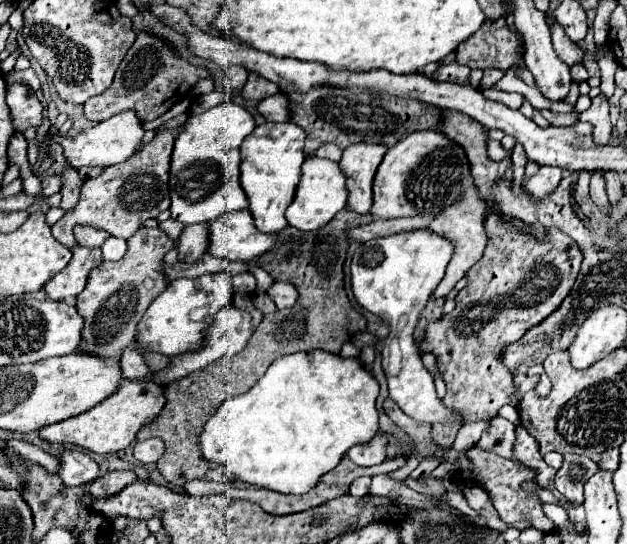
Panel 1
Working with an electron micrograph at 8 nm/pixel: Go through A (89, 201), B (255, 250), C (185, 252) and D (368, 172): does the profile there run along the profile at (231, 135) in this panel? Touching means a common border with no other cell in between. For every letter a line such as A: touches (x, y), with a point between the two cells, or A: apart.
A: touches (169, 168)
B: touches (226, 212)
C: touches (195, 223)
D: apart

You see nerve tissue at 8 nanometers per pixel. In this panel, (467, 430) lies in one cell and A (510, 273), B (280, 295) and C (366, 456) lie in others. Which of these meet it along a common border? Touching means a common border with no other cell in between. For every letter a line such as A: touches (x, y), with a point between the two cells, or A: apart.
A: touches (478, 420)
B: apart
C: apart

